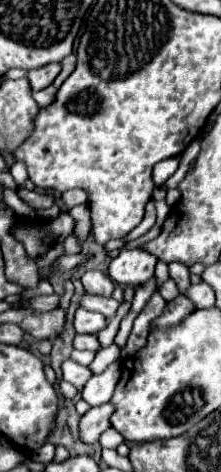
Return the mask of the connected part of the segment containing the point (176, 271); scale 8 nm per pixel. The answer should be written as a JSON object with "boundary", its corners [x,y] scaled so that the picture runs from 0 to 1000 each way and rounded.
{"boundary":[[[801,555],[765,559],[765,581],[792,593],[810,623],[837,623],[855,614],[855,606],[864,606],[864,597],[855,597],[855,572],[837,568],[837,559],[801,559]]]}

